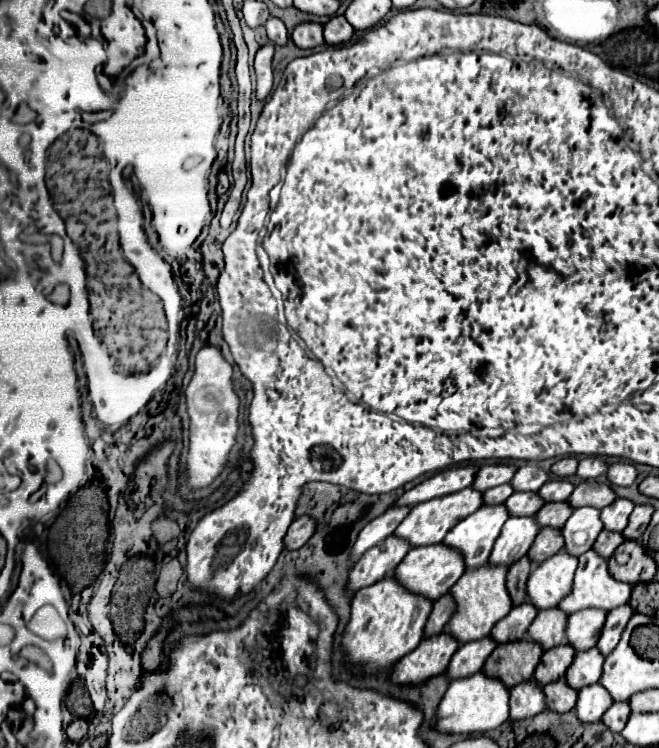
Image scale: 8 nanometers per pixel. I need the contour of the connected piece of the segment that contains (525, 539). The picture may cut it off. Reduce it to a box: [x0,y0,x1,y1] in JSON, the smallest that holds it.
[488,516,540,566]

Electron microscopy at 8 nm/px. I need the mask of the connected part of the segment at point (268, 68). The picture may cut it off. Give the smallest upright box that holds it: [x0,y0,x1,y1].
[254,44,274,100]

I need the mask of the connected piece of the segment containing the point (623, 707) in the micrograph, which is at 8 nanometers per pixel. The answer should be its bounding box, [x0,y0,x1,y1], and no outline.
[602,702,630,732]

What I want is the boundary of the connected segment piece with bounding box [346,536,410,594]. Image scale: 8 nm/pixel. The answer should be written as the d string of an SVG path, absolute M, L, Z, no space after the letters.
M388 536L382 544L370 548L360 558L360 562L354 564L352 572L348 574L346 592L354 594L360 588L372 586L374 582L388 576L402 562L402 558L408 554L408 550L410 550L408 542L394 538L394 536Z

